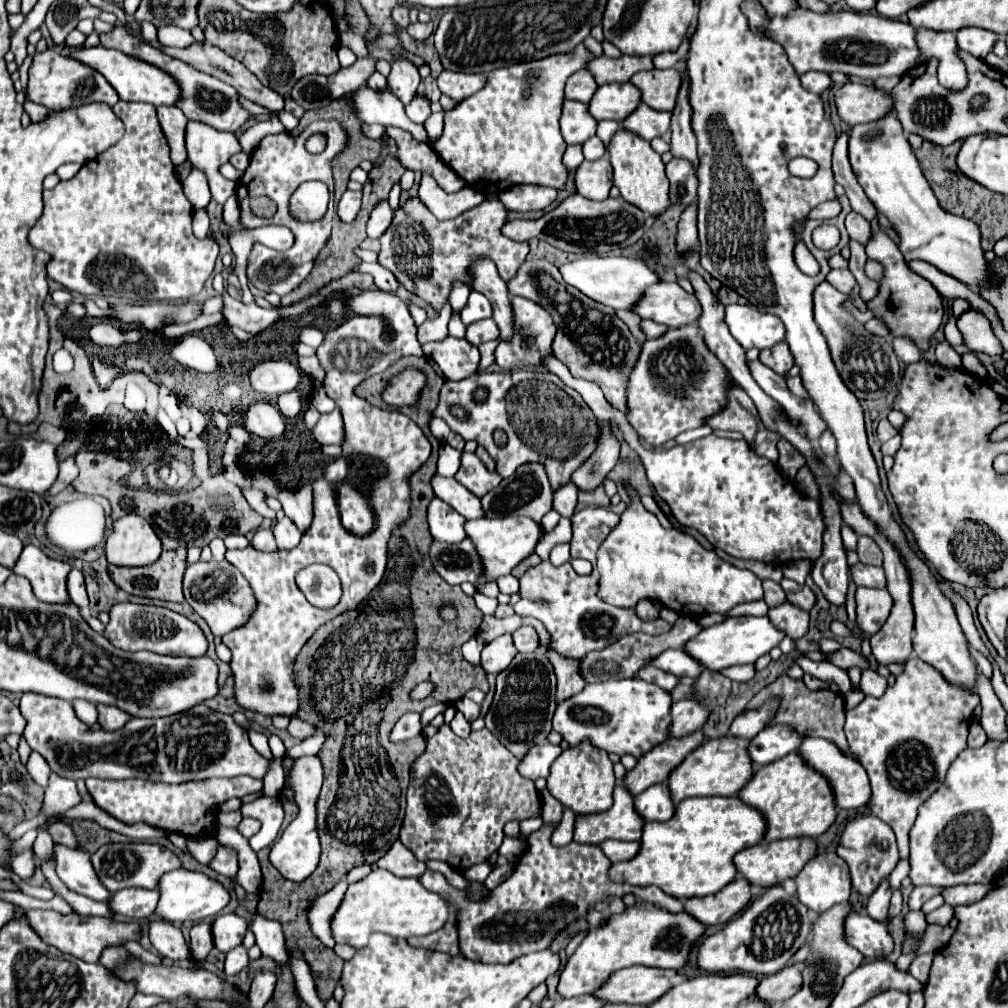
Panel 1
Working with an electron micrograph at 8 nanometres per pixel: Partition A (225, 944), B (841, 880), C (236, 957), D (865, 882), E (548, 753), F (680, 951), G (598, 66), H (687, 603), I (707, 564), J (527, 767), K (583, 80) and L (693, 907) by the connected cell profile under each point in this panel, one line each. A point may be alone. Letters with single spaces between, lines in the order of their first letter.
A
B
C
D
E J
F
G
H I
K
L

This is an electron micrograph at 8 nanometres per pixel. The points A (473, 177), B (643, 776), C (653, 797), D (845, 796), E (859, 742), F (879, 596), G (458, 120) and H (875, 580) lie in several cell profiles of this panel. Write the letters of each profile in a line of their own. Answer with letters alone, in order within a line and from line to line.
A G
B
C
D
E
F
H

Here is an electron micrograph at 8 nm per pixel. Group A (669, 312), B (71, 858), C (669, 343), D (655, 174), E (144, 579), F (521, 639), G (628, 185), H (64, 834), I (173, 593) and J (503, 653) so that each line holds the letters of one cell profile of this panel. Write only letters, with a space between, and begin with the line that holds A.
A
B
C
D G
E I
F
H
J

